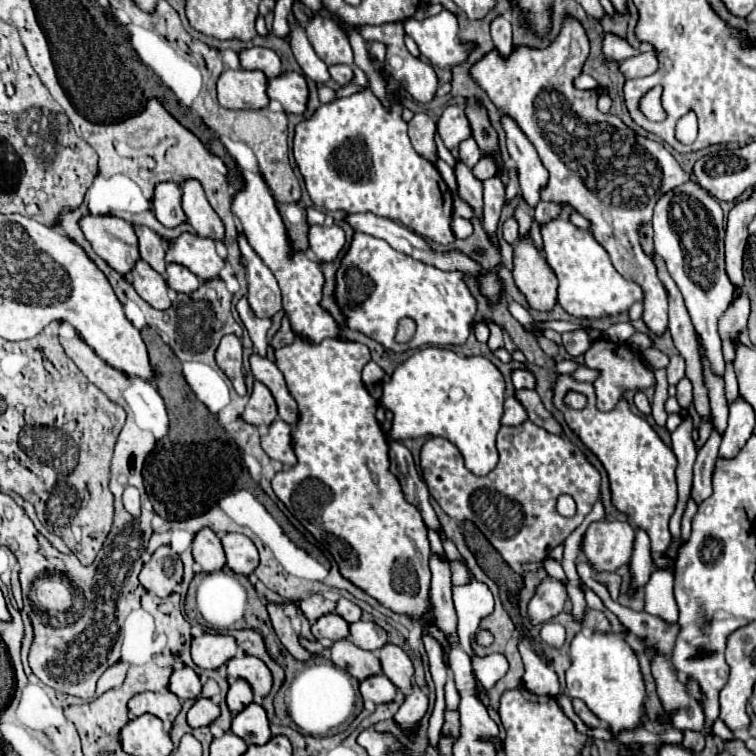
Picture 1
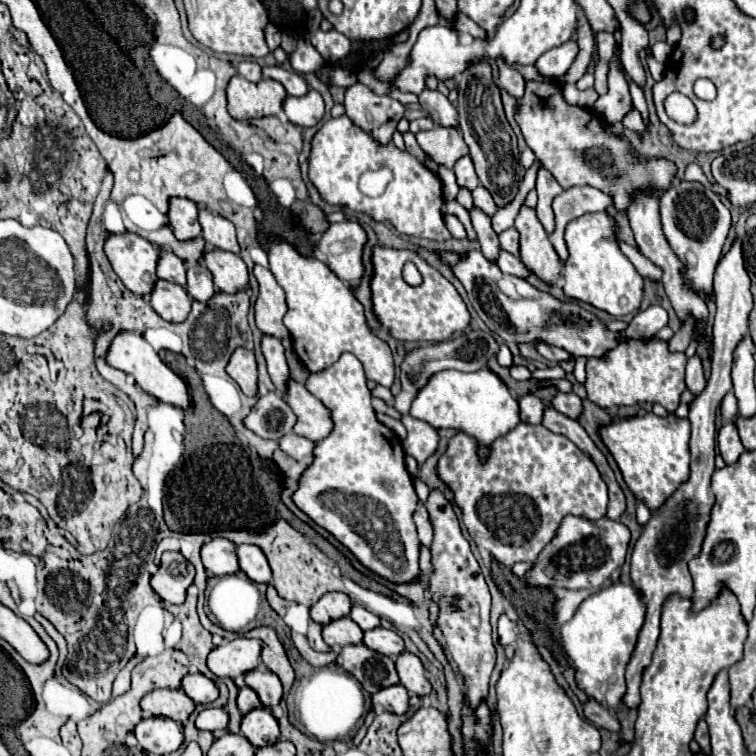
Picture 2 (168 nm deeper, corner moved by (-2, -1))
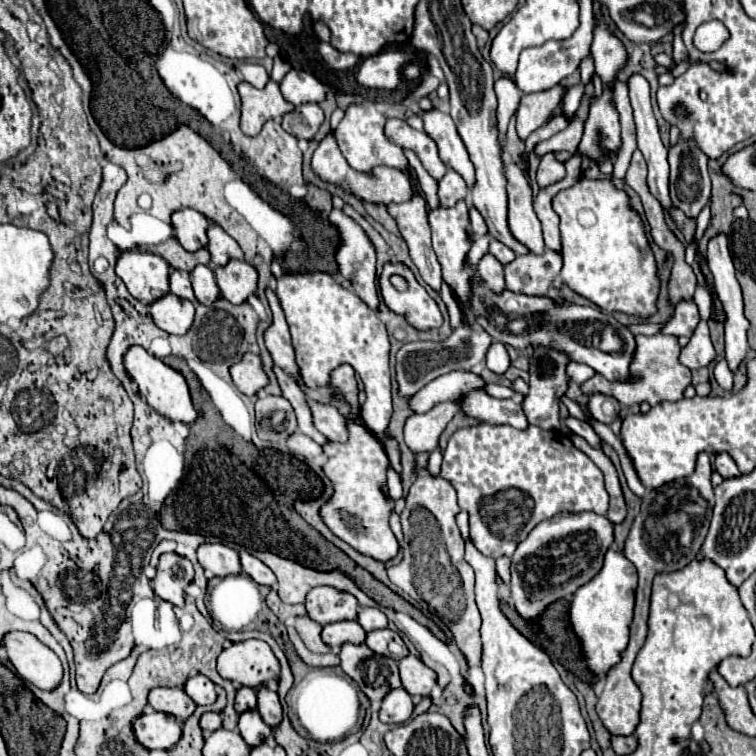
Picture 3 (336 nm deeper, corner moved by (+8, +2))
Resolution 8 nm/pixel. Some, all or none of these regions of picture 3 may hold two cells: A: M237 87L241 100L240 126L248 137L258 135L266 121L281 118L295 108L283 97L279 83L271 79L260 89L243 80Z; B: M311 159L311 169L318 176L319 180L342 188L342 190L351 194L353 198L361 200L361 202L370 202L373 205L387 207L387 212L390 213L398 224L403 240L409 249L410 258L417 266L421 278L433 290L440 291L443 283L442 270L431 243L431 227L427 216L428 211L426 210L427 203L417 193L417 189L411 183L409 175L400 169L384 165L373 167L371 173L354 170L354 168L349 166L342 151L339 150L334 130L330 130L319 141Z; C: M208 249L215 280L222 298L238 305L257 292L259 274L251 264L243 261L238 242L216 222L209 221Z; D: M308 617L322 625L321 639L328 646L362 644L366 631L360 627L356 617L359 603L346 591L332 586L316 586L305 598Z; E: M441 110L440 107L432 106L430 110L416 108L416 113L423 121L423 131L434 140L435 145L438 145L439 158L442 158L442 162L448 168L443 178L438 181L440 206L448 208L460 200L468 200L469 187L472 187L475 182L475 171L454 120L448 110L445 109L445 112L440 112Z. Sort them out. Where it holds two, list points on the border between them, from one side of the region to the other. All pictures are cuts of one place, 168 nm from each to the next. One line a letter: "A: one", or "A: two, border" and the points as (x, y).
A: one
B: two, border (414, 186), (413, 196), (407, 201), (391, 202), (386, 206)
C: two, border (242, 260), (230, 258), (223, 265), (215, 265), (213, 267)
D: two, border (355, 621), (341, 619), (327, 623), (323, 627)
E: two, border (448, 168), (452, 168), (469, 186)

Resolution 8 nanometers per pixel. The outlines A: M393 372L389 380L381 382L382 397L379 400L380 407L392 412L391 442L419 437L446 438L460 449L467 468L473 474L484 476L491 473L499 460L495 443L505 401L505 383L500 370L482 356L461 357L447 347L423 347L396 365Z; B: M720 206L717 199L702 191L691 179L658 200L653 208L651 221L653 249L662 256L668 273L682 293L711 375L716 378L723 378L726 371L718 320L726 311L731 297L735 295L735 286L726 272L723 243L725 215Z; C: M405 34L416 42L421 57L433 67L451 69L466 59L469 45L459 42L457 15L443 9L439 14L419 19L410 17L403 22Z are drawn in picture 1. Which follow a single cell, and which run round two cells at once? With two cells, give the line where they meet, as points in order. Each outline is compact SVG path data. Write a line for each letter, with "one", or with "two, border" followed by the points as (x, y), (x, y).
A: one
B: one
C: one

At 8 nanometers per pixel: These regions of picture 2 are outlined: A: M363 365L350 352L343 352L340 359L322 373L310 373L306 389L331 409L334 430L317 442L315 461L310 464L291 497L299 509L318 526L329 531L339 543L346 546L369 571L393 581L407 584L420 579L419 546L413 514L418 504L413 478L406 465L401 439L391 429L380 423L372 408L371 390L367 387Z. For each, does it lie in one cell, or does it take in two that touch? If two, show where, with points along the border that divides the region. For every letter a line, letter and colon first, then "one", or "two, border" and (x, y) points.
A: one

